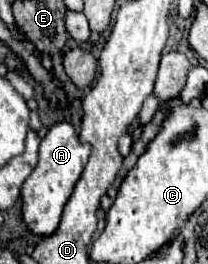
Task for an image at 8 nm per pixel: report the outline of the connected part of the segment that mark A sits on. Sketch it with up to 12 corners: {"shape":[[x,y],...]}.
{"shape":[[70,122],[40,142],[22,220],[50,236],[90,156]]}

